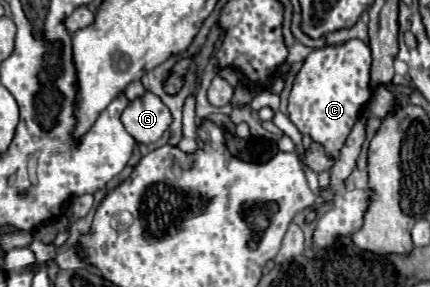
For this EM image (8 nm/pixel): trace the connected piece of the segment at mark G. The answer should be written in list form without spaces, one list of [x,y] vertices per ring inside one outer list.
[[[146,93],[124,109],[122,123],[138,143],[150,145],[170,129],[172,115],[156,95]]]

